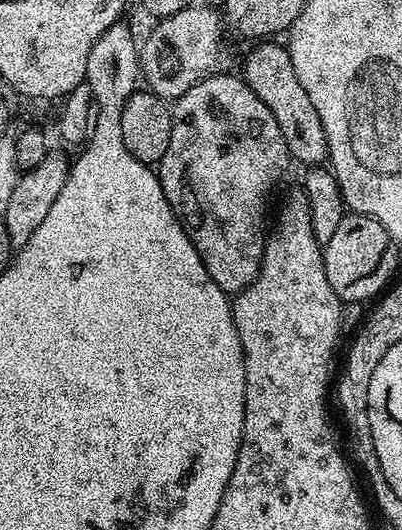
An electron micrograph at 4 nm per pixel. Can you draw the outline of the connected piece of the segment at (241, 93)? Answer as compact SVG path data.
M235 73L210 75L174 100L170 110L172 136L163 159L157 164L161 189L173 213L183 223L189 241L193 241L193 249L197 249L209 277L228 296L234 297L255 280L263 260L263 245L269 231L267 198L289 164L281 125L269 113L269 105Z

